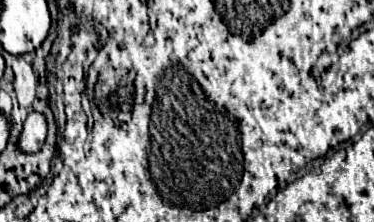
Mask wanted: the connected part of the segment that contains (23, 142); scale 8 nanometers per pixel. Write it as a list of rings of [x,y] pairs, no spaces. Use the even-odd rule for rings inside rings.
[[[37,111],[29,113],[27,119],[23,121],[23,131],[19,135],[19,143],[17,143],[19,151],[21,153],[37,153],[43,147],[45,133],[47,133],[45,117]]]

